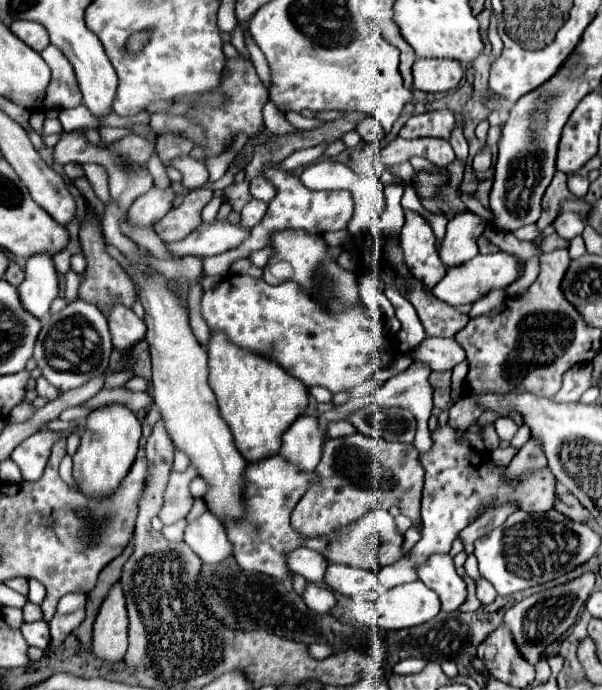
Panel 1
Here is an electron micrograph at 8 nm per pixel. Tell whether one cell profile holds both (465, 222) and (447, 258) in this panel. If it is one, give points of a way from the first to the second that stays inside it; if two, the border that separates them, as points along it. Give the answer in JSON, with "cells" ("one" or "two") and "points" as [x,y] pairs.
{"cells":"one","points":[[462,240]]}

